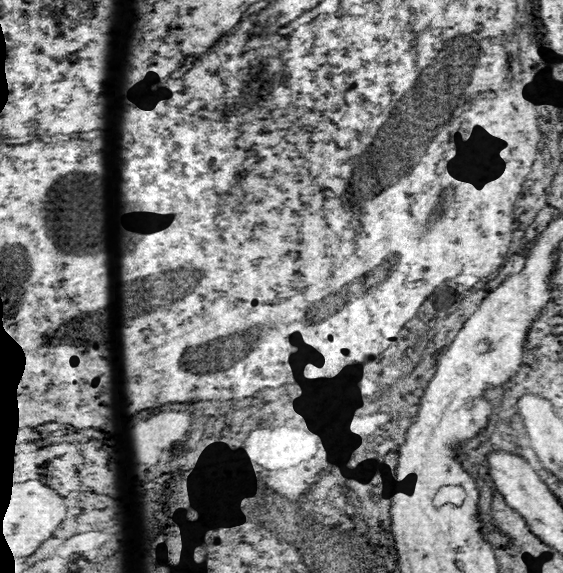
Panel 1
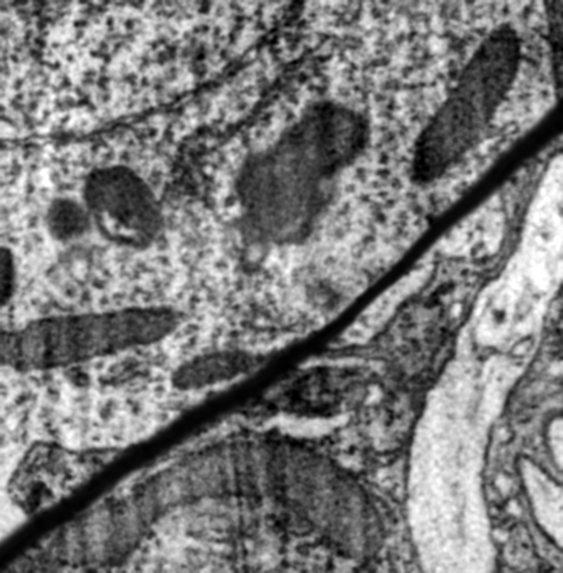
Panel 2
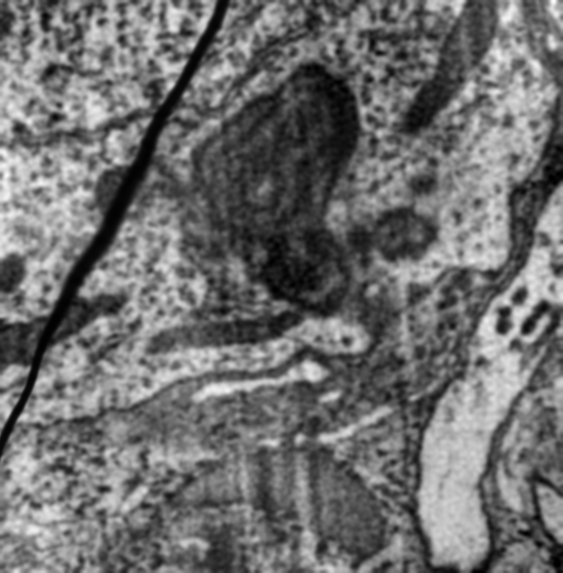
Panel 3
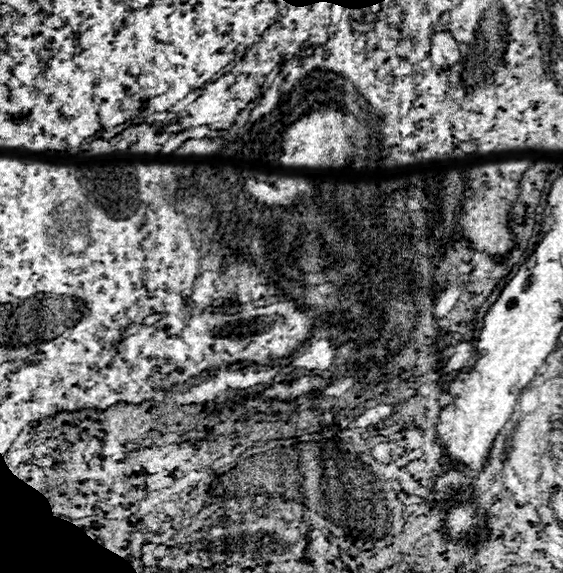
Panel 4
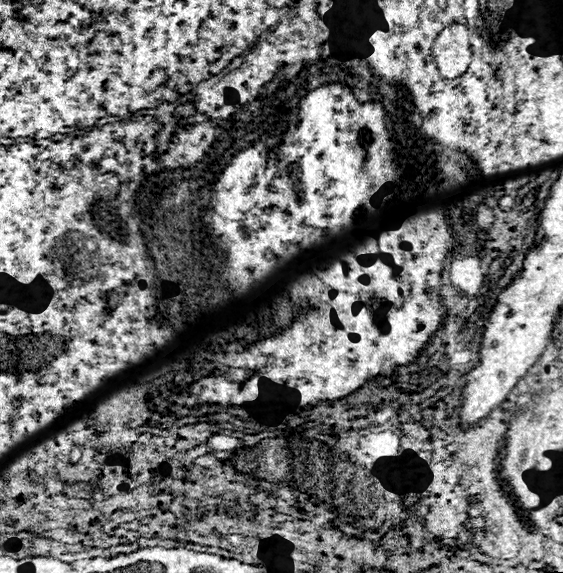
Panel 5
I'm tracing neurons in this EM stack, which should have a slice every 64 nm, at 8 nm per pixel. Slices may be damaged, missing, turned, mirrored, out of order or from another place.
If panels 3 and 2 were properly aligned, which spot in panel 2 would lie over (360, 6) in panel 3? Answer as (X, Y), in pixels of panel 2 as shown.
(387, 26)

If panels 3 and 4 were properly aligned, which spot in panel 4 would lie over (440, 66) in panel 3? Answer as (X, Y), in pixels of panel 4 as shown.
(451, 90)

